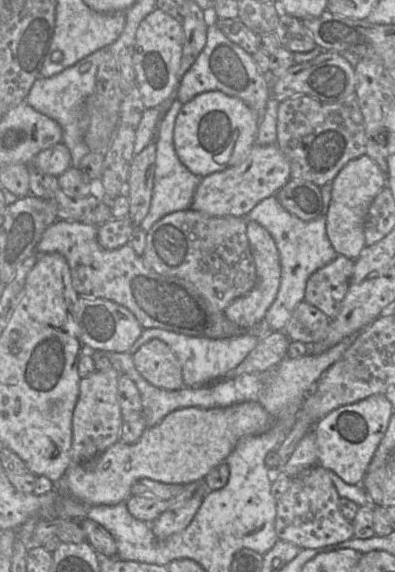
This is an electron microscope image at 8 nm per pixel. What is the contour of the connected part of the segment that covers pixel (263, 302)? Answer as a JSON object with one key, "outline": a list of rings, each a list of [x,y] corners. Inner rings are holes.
{"outline":[[[248,220],[247,237],[255,262],[257,282],[248,294],[235,299],[224,310],[226,317],[243,329],[257,328],[264,321],[268,309],[276,299],[281,282],[279,252],[271,234],[256,221]]]}

